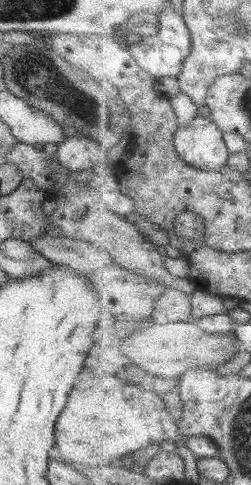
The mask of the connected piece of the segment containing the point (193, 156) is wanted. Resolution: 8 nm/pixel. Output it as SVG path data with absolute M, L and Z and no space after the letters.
M197 116L176 135L178 153L188 164L209 172L222 171L231 159L225 132L210 117Z

